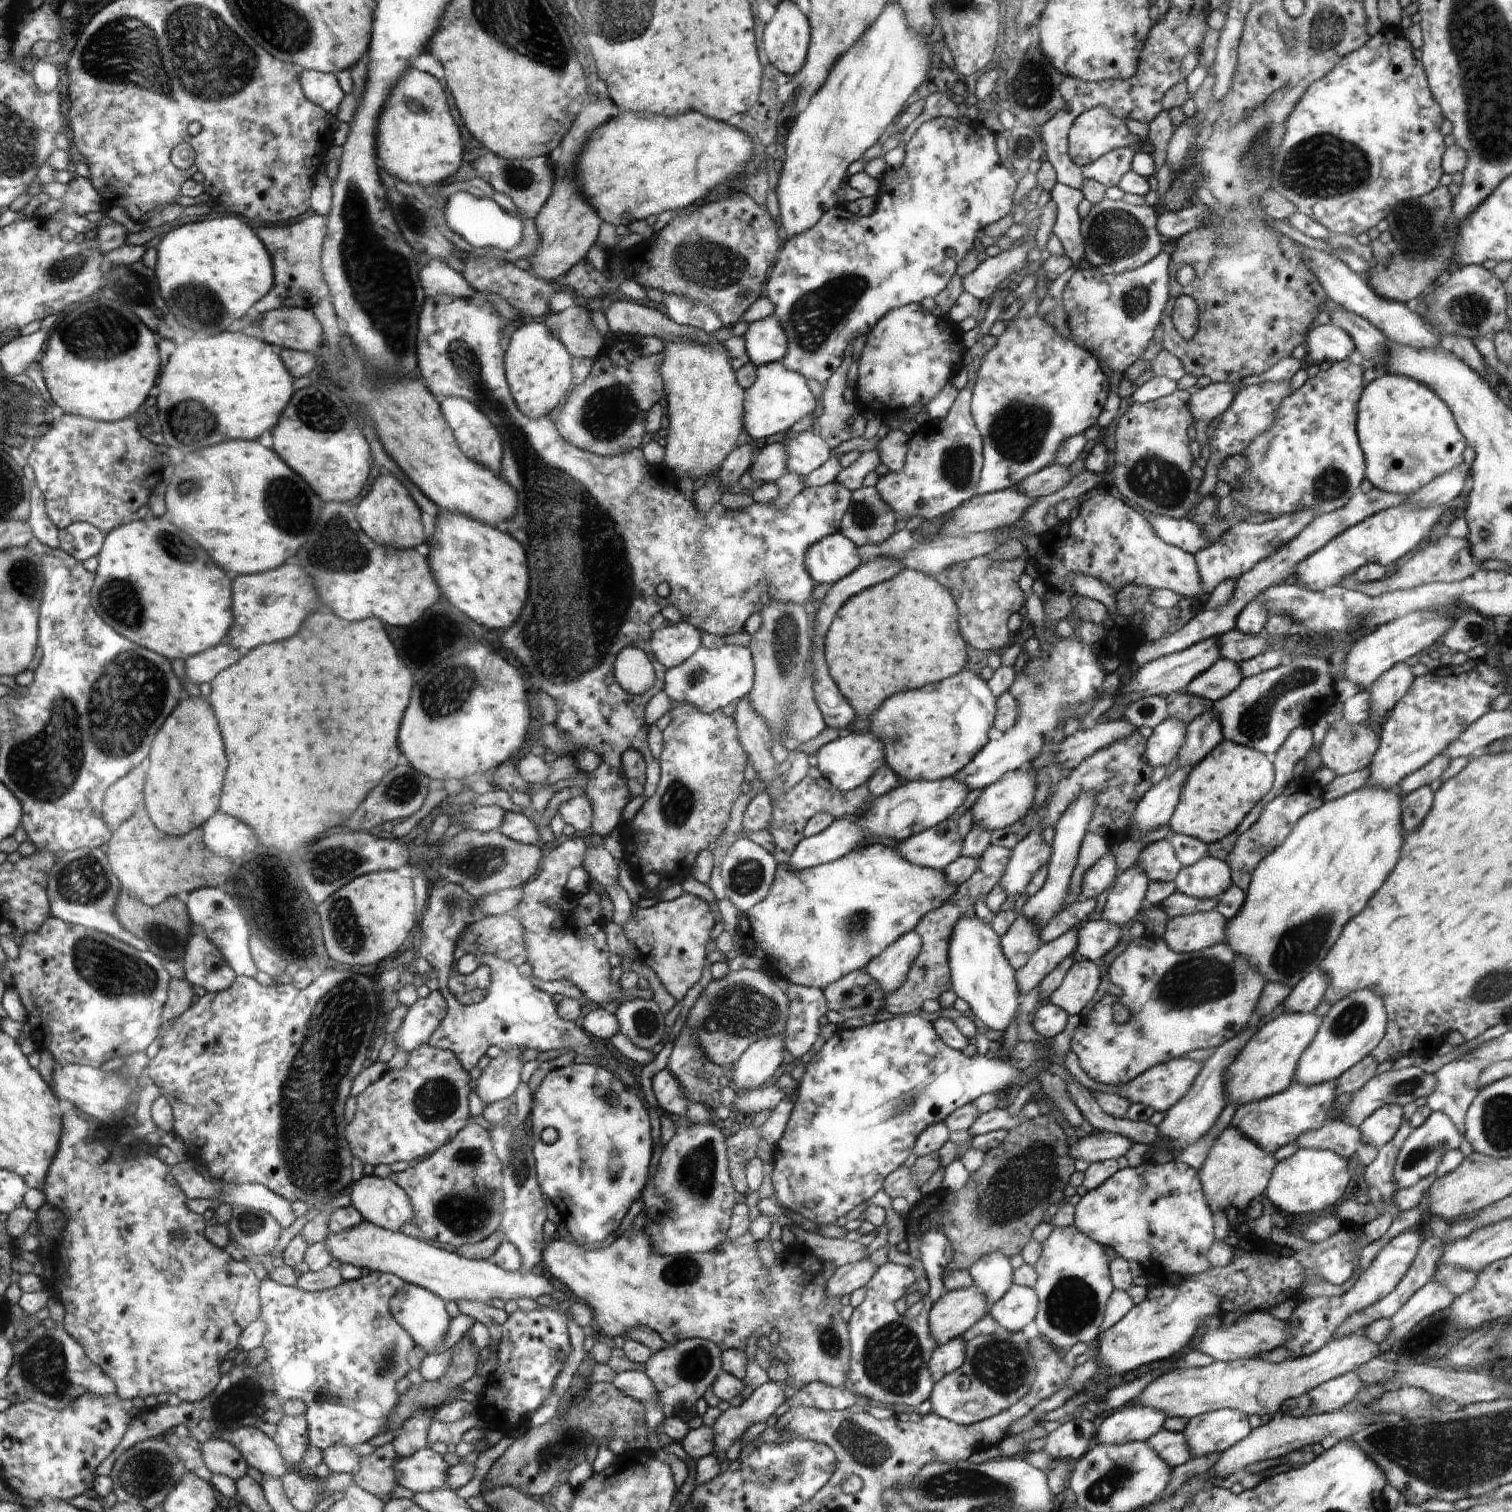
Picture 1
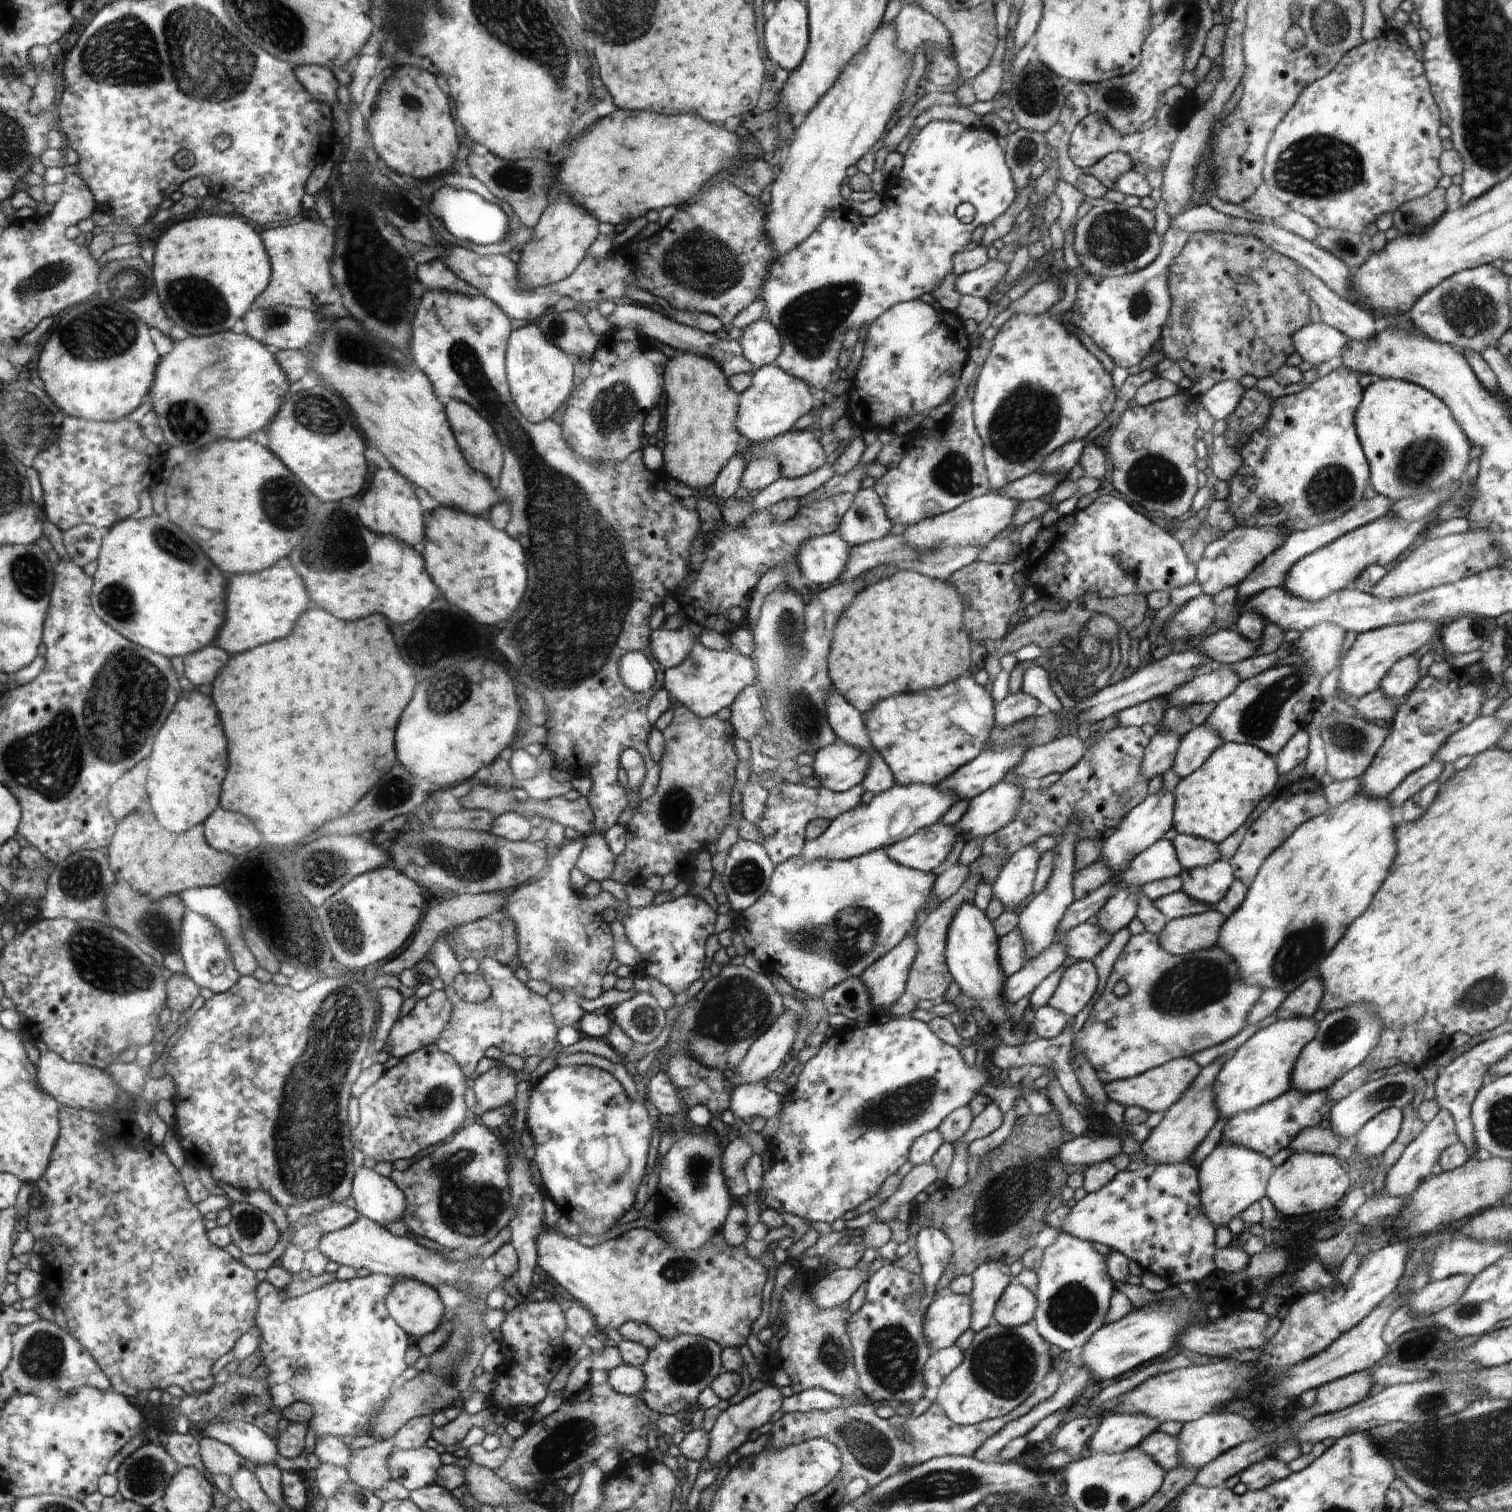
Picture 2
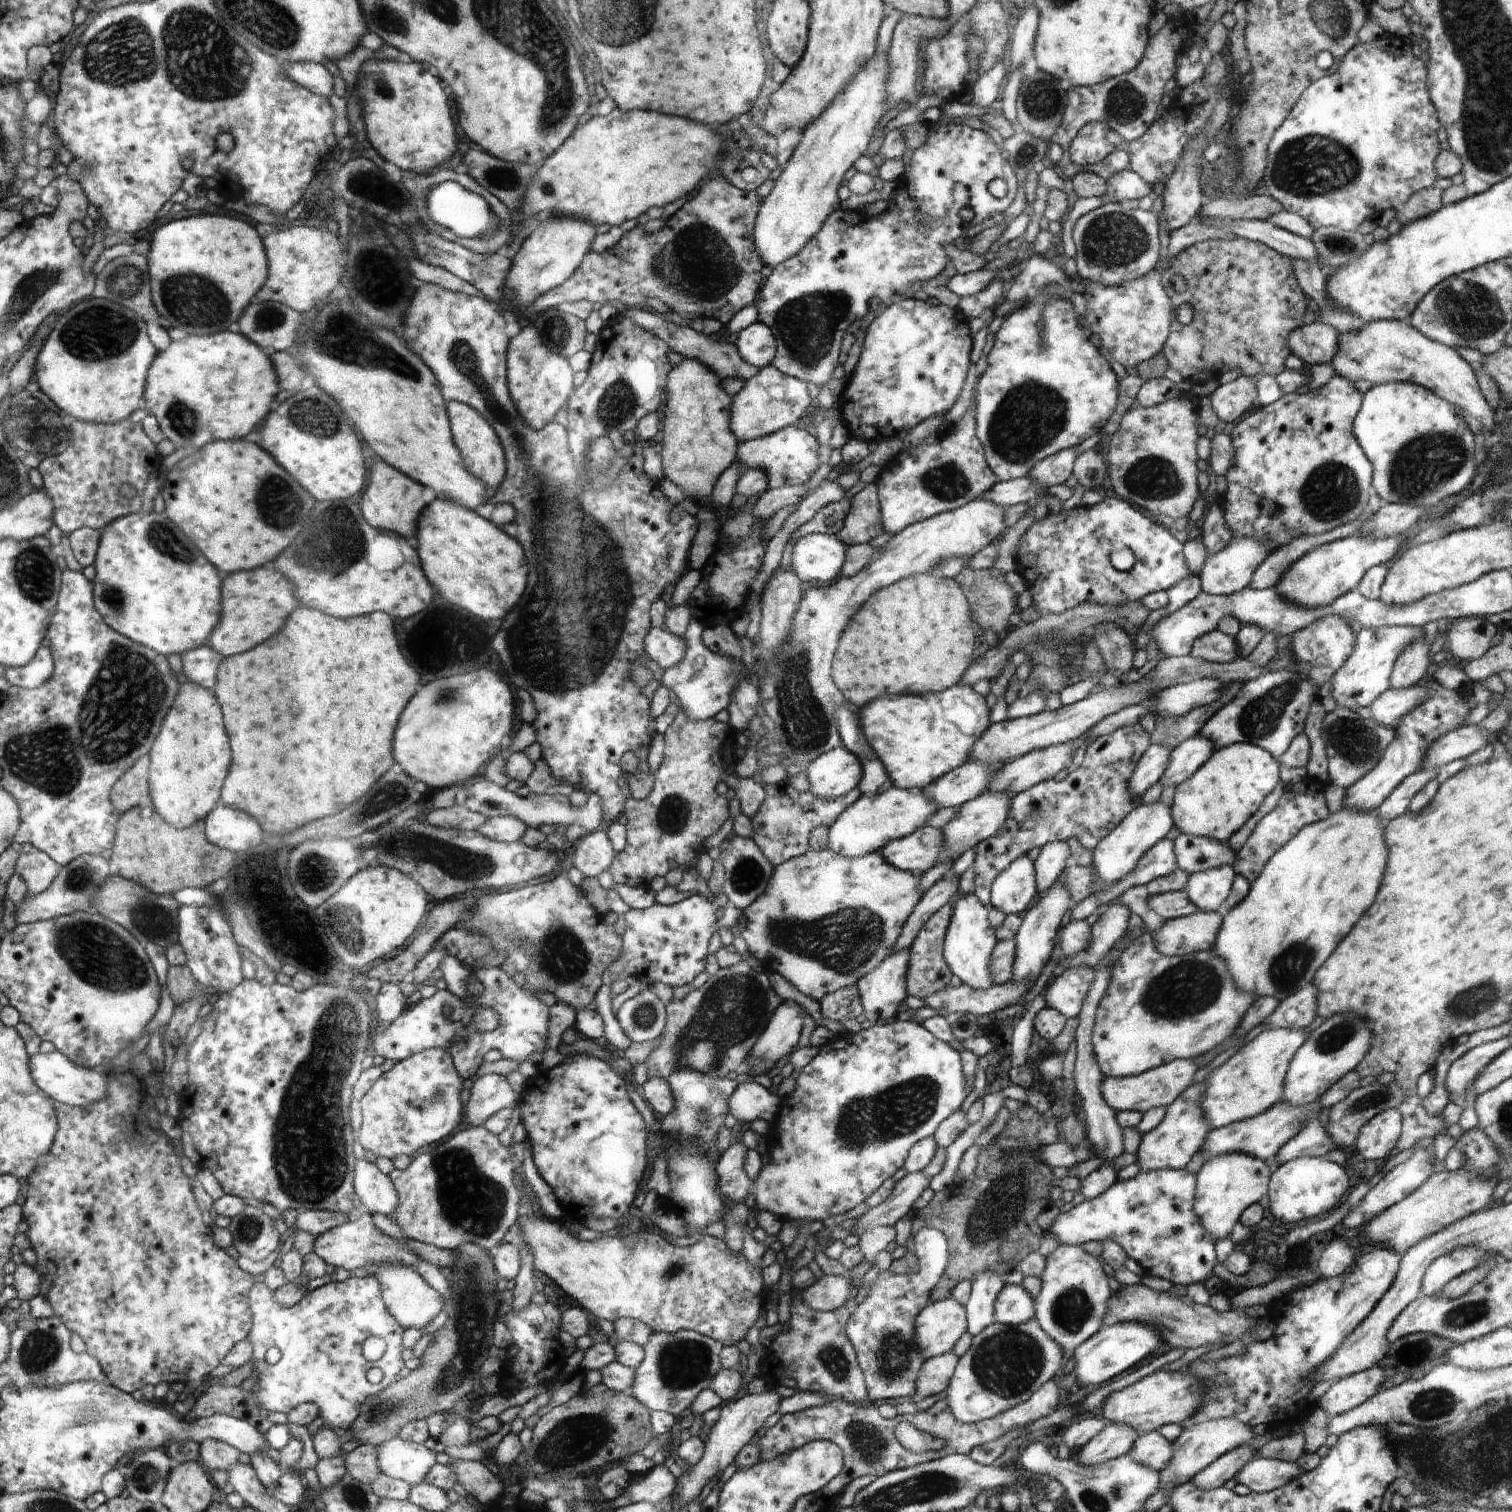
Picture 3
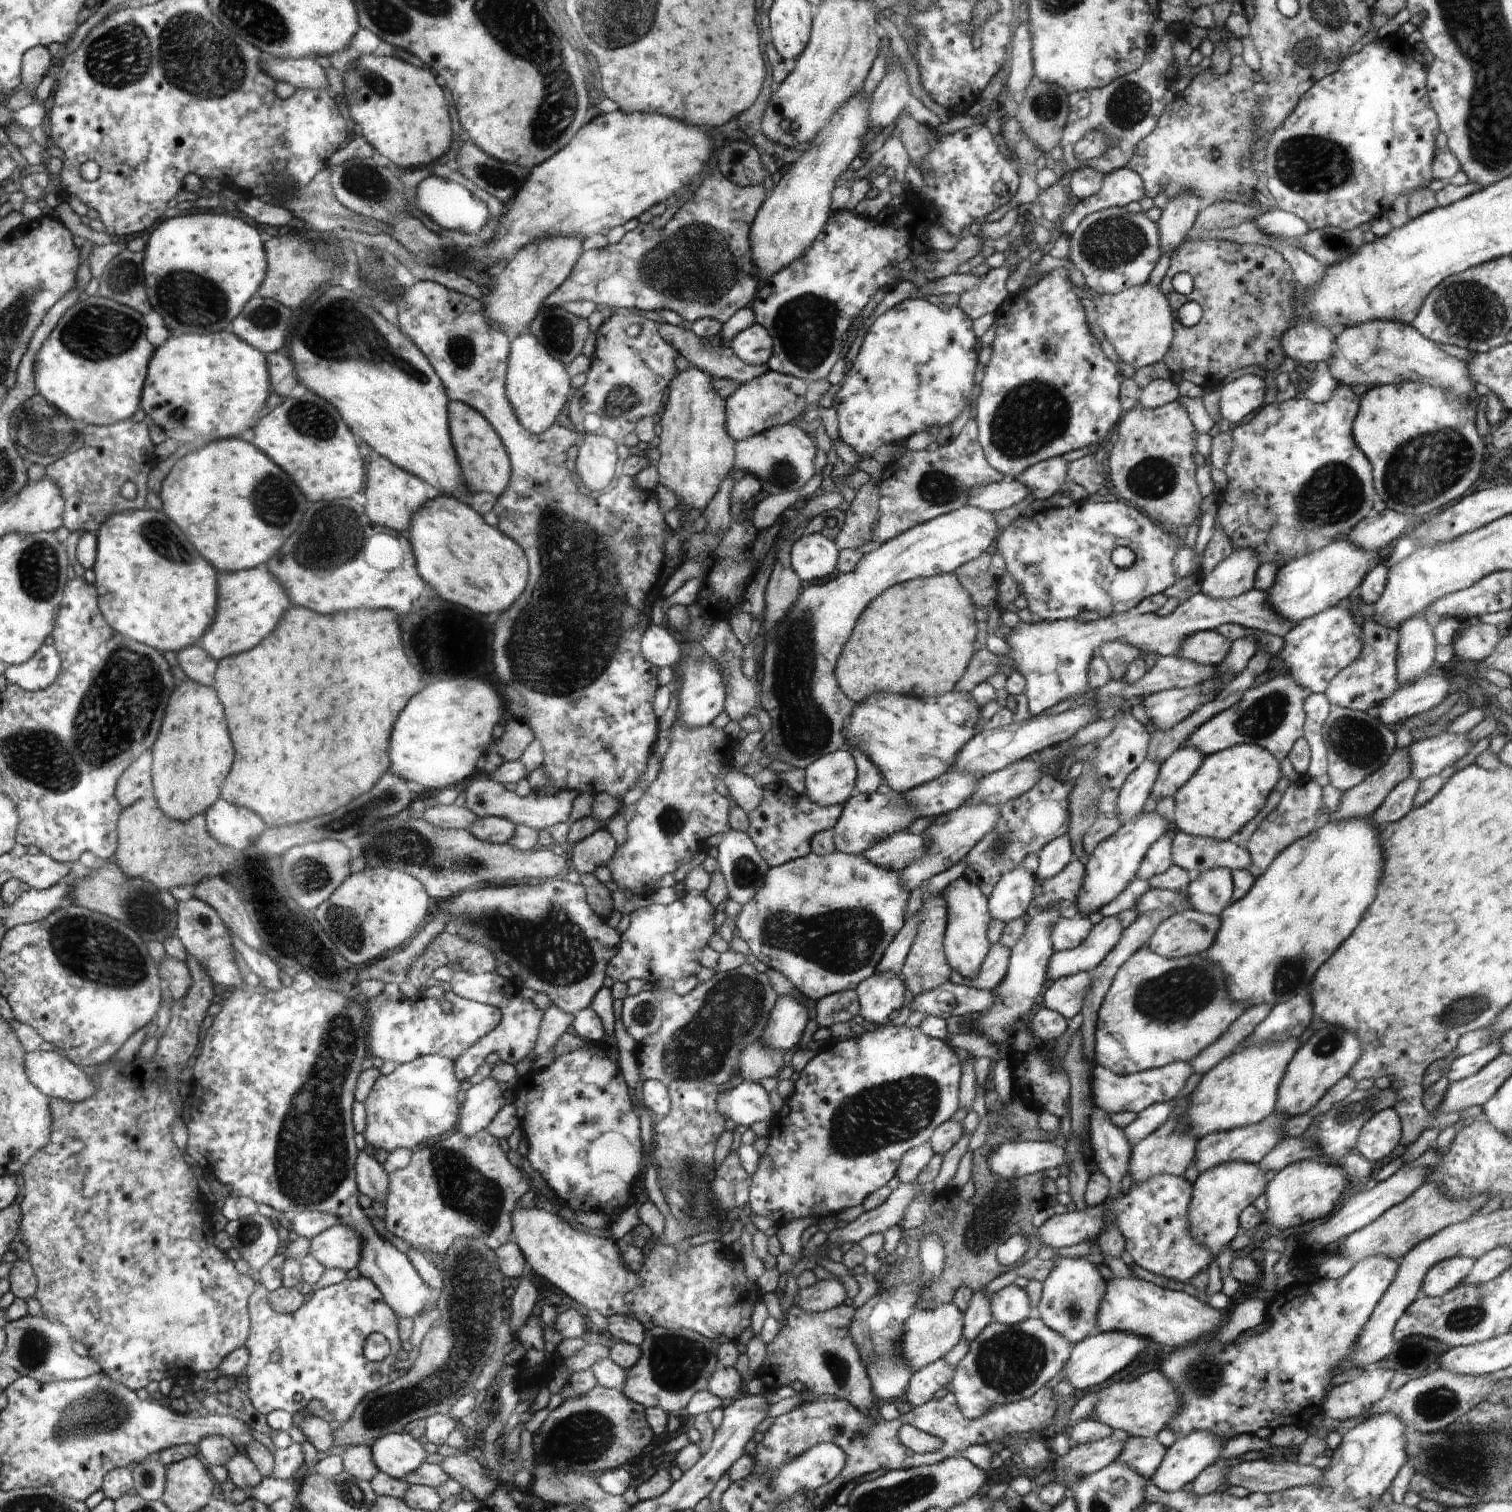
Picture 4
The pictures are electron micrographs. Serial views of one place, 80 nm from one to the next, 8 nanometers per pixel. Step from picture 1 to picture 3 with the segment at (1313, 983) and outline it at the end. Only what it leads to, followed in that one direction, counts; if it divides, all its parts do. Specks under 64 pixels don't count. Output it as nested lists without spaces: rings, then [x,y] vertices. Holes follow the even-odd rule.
[[[1310,984],[1279,1002],[1265,1020],[1266,1029],[1306,1029],[1317,1015],[1318,989]]]

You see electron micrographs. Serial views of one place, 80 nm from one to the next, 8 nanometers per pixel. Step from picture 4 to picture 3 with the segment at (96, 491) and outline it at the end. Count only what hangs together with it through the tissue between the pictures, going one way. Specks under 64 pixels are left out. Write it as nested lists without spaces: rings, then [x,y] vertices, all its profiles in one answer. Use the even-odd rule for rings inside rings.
[[[76,419],[71,427],[73,443],[64,452],[46,457],[36,468],[42,475],[44,488],[55,504],[55,525],[67,536],[82,527],[100,531],[118,517],[126,517],[142,510],[142,494],[149,483],[148,477],[153,470],[158,470],[163,464],[163,458],[158,454],[157,446],[154,446],[154,442],[150,442],[151,437],[143,429],[142,424],[130,419],[114,424]],[[126,483],[136,488],[138,494],[136,497],[128,499],[120,494],[120,486]]]

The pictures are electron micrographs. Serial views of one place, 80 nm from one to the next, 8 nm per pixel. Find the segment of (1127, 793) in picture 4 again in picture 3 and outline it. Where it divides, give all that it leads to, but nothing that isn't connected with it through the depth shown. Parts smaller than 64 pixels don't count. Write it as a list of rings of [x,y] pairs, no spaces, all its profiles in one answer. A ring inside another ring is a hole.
[[[1150,745],[1140,757],[1127,782],[1129,792],[1138,799],[1164,774],[1172,749],[1162,745]]]

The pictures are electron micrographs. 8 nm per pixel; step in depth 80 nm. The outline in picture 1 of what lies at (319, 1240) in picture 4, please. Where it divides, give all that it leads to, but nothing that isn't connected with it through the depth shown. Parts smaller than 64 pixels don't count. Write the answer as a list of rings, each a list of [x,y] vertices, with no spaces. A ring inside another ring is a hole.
[[[366,1220],[348,1230],[329,1232],[323,1243],[335,1264],[348,1263],[359,1269],[368,1268],[371,1271],[396,1275],[406,1283],[431,1290],[445,1303],[454,1300],[459,1304],[464,1300],[490,1304],[492,1298],[508,1302],[518,1298],[533,1299],[541,1294],[559,1297],[554,1294],[551,1282],[544,1276],[507,1271],[491,1260],[463,1258],[452,1249],[431,1246],[426,1240],[391,1231]]]

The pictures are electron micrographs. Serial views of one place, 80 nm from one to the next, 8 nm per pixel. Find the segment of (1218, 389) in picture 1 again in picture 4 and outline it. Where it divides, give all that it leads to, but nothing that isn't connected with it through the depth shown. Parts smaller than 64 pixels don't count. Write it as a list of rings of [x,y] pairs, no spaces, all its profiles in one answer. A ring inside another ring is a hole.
[[[1244,374],[1220,388],[1220,409],[1225,422],[1240,422],[1265,404],[1266,377]]]

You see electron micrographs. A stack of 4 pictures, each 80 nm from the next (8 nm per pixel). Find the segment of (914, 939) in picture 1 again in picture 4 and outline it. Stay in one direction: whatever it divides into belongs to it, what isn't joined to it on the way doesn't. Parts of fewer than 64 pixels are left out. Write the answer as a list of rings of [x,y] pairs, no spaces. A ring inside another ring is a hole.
[[[876,973],[863,980],[856,988],[859,998],[859,1014],[864,1022],[889,1025],[904,1006],[906,987],[896,973]]]

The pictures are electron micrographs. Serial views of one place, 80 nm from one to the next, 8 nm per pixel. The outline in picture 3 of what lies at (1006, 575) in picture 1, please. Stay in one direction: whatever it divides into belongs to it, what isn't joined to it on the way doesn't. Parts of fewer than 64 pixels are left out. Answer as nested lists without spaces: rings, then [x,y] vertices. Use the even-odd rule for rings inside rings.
[[[964,566],[954,578],[969,602],[971,619],[983,631],[994,629],[998,634],[1003,634],[1009,629],[1008,618],[1010,618],[1010,614],[1019,611],[1016,601],[1017,595],[1006,582],[1005,575],[1004,571],[998,569],[974,570]]]

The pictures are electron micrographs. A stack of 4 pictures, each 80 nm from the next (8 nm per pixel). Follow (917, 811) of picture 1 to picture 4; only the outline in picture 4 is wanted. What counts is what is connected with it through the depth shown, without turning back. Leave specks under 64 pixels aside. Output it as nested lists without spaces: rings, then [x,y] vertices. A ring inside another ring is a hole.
[[[877,792],[854,794],[844,804],[841,815],[833,830],[833,841],[838,851],[851,855],[860,855],[878,841],[892,836],[894,833],[906,831],[914,819],[897,804],[898,793],[887,795]]]

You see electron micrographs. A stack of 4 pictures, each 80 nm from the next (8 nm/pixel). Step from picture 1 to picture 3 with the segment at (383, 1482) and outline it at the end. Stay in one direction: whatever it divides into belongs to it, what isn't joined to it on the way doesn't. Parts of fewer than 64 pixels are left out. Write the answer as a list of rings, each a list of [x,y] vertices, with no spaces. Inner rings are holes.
[[[360,1443],[344,1456],[347,1474],[359,1483],[371,1486],[373,1480],[382,1473],[377,1459],[378,1451],[378,1447]]]

